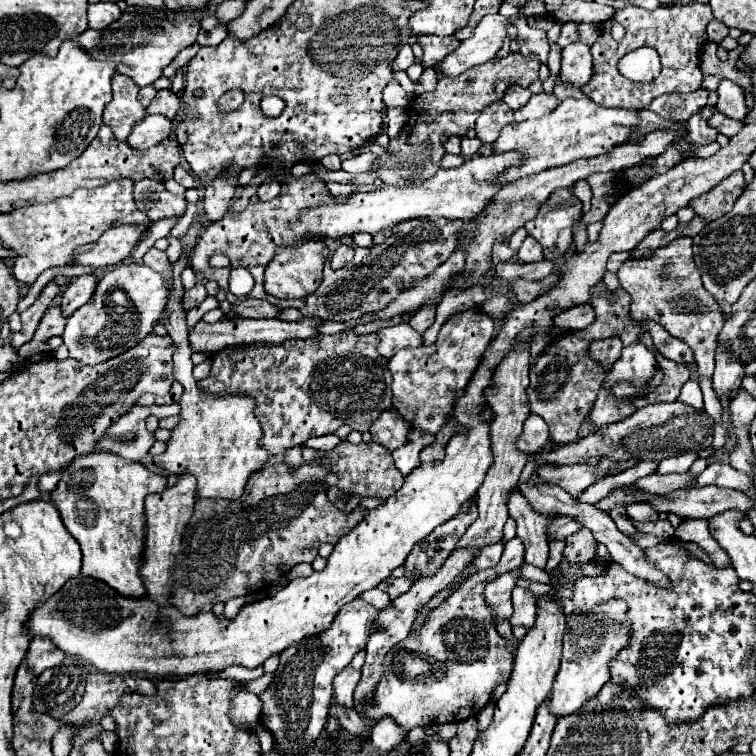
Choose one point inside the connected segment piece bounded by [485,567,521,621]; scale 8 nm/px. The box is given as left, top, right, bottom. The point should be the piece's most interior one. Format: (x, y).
(498, 593)

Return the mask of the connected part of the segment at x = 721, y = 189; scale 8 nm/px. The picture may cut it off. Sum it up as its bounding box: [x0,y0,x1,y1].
[691,171,745,224]

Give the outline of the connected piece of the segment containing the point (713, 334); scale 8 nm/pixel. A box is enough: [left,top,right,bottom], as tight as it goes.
[617,237,727,449]

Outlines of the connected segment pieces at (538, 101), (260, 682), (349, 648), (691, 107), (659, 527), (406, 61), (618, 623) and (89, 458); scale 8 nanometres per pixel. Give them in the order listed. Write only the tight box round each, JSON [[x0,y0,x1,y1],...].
[[515,93,557,123],[245,673,275,695],[261,599,379,753],[649,89,707,123],[631,521,675,539],[391,45,415,71],[551,601,629,717],[51,453,167,599]]

